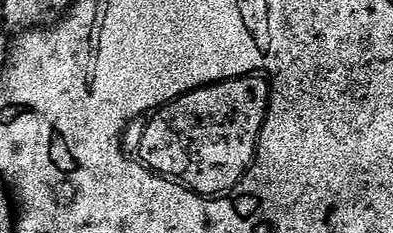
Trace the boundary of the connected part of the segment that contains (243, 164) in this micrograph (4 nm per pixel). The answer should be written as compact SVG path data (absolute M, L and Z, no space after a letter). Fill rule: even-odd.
M257 75L203 86L153 113L147 121L138 149L139 161L155 174L178 181L203 197L221 196L237 184L253 162L259 133L262 131L269 106L269 81Z

